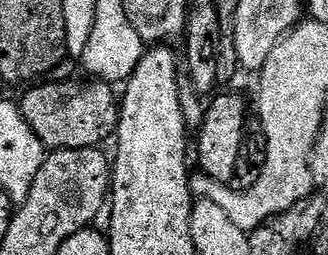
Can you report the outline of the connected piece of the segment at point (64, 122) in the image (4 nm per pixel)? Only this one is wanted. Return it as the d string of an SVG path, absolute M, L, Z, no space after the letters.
M96 78L88 81L90 84L80 84L77 80L65 80L62 84L49 84L38 82L28 89L29 92L22 100L19 107L27 126L35 130L39 142L45 144L49 150L83 150L84 148L101 148L104 140L114 139L117 123L121 117L118 93L113 93L112 83Z

